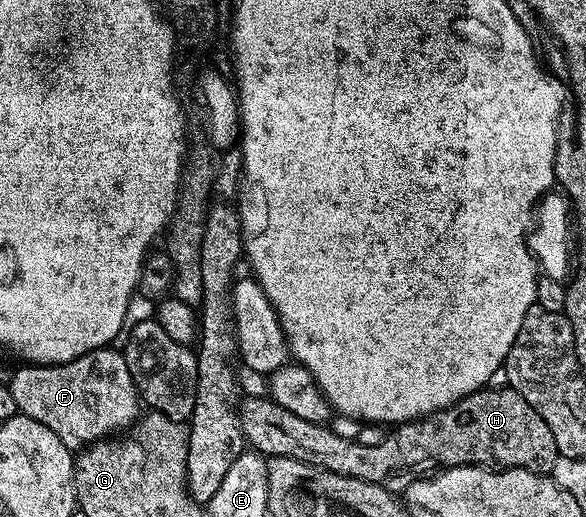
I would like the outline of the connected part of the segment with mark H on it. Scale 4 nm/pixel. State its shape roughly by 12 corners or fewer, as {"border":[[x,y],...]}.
{"border":[[484,387],[370,445],[270,396],[243,440],[402,494],[437,467],[550,474],[545,419]]}

